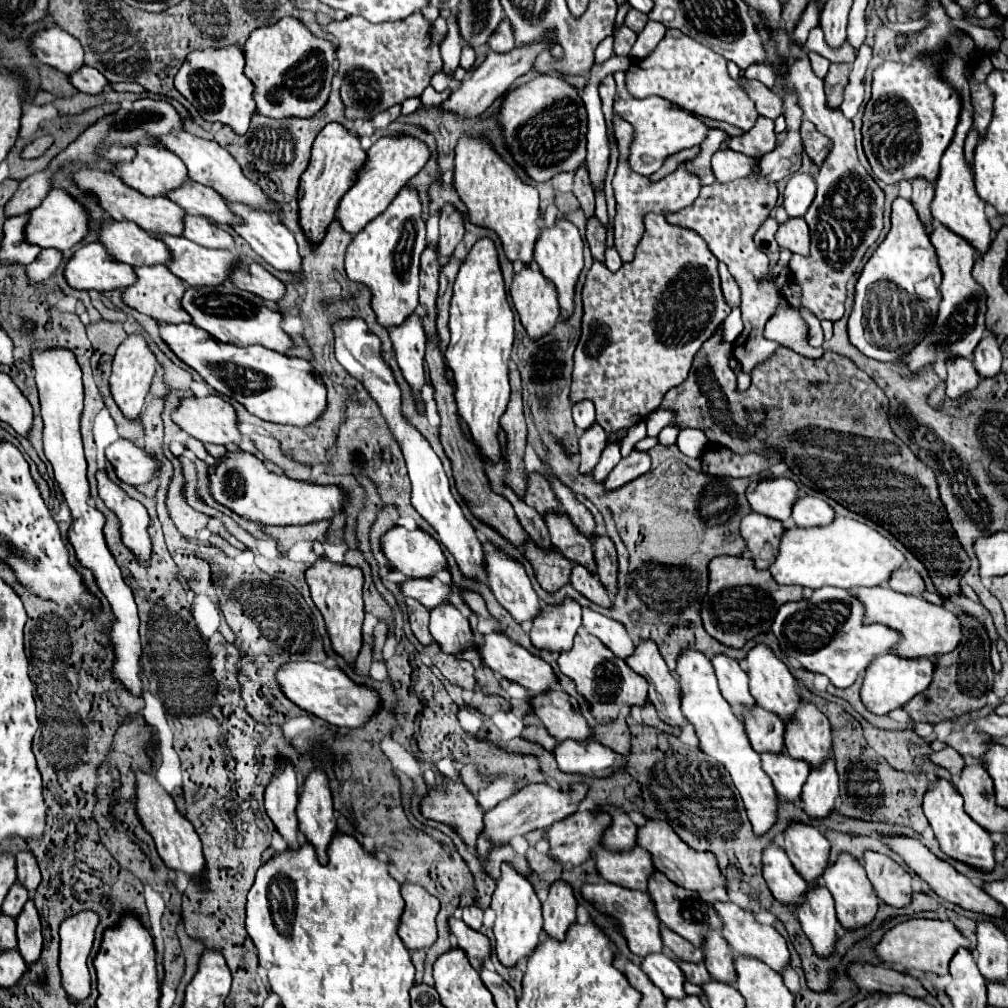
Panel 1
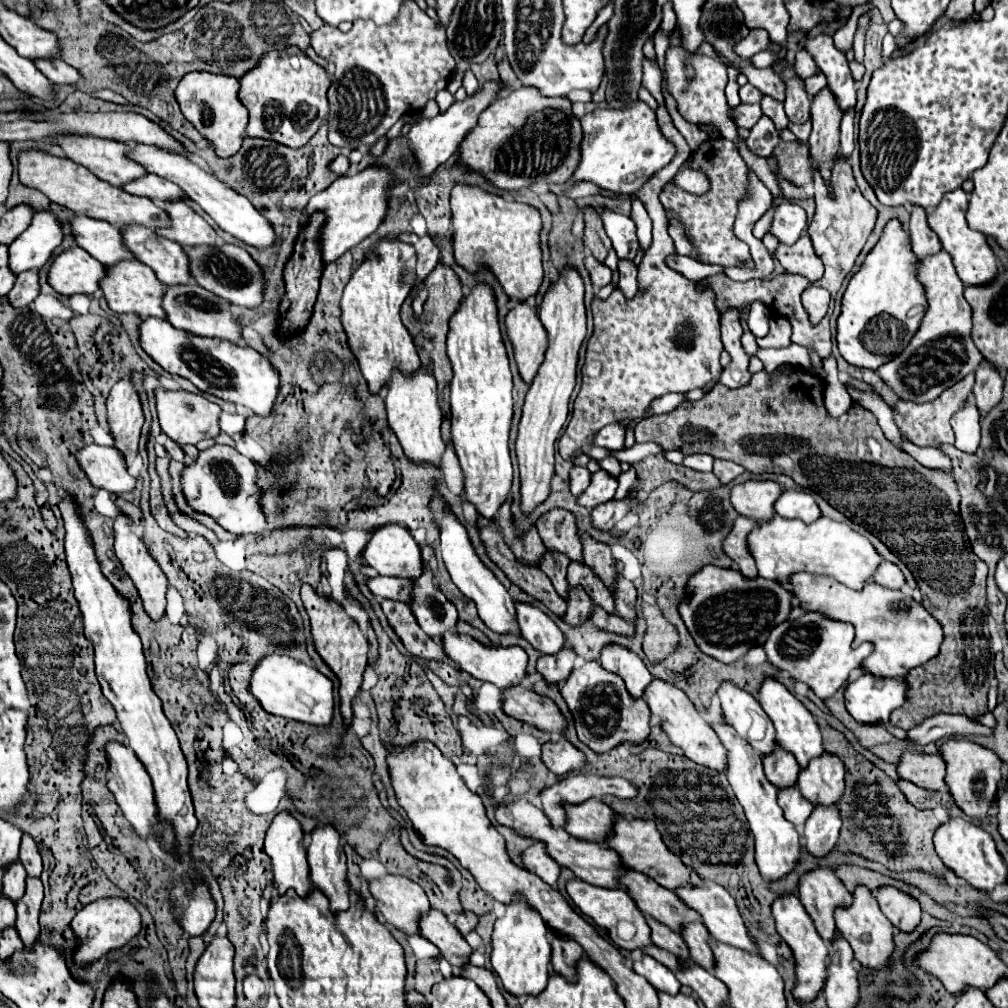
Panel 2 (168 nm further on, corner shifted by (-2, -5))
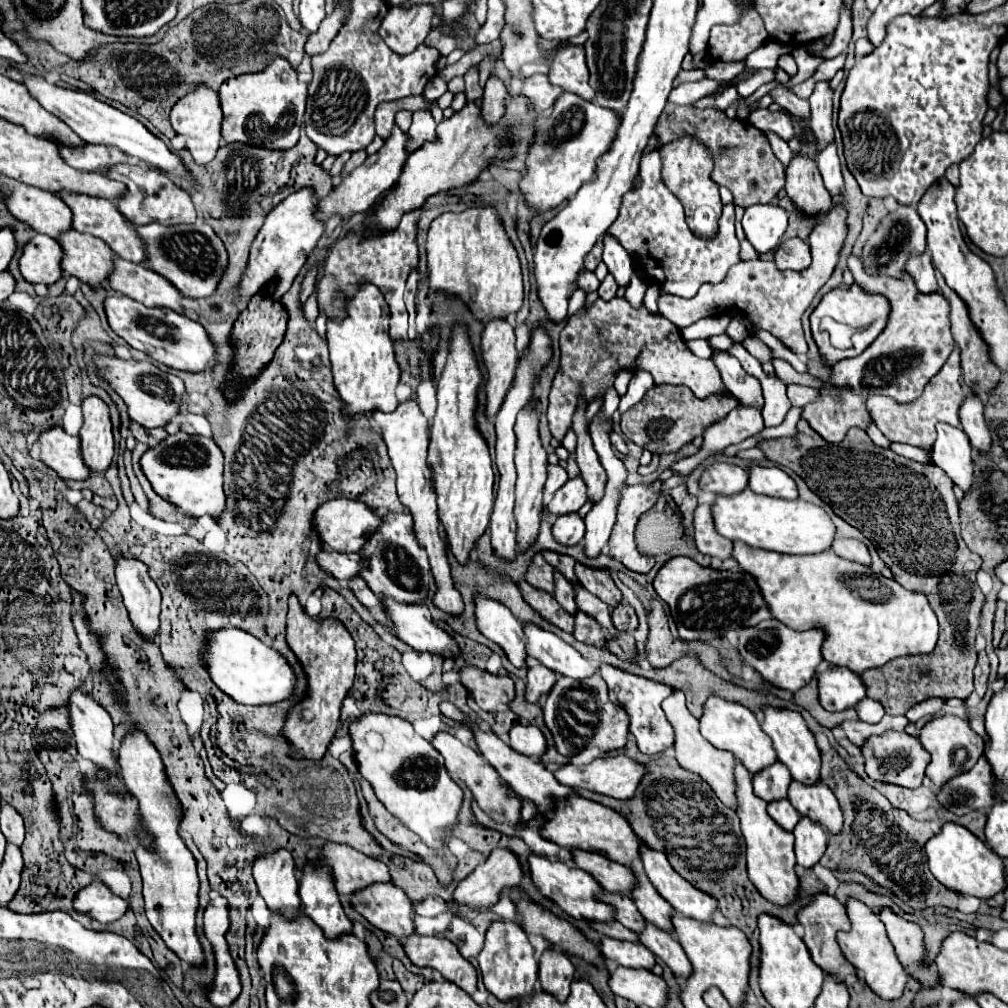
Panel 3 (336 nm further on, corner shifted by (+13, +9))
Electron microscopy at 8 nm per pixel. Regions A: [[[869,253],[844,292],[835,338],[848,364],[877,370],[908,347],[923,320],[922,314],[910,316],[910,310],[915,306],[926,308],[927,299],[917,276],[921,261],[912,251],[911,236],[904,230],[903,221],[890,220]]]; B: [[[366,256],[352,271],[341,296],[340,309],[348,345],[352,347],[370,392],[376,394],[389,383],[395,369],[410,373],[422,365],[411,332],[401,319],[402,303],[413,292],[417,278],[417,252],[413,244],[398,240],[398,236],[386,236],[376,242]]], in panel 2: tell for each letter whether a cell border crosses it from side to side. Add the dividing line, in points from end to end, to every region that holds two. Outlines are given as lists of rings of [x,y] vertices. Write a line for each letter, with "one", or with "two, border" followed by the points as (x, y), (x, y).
A: one
B: one

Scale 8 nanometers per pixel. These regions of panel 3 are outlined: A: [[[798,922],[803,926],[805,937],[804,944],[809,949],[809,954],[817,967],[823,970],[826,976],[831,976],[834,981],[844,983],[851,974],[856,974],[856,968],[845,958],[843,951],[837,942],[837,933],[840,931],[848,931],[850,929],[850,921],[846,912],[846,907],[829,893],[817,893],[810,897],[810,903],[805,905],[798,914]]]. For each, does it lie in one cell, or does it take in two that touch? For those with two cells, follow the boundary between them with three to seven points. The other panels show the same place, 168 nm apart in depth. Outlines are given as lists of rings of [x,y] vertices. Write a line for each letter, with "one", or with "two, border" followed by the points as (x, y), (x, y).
A: one

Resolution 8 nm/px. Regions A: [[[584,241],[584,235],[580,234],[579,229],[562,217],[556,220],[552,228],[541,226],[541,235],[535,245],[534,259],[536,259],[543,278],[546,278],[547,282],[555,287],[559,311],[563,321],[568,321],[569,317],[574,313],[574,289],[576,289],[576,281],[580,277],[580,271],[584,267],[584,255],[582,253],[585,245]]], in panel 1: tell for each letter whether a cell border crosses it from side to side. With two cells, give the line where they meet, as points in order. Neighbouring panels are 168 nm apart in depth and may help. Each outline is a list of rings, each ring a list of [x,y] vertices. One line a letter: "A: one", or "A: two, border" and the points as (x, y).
A: one

